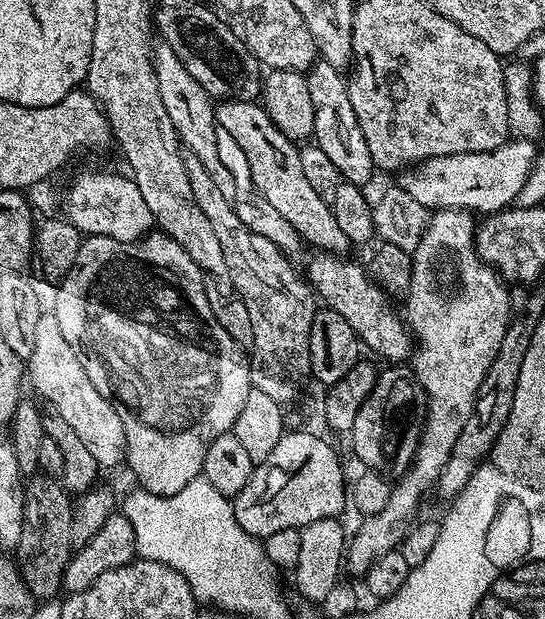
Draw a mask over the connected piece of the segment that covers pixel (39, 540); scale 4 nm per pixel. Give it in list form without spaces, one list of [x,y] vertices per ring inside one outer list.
[[[37,473],[25,483],[24,522],[20,542],[16,549],[18,571],[24,584],[38,600],[54,600],[63,589],[62,573],[70,562],[72,547],[72,505],[71,495],[61,481]]]

